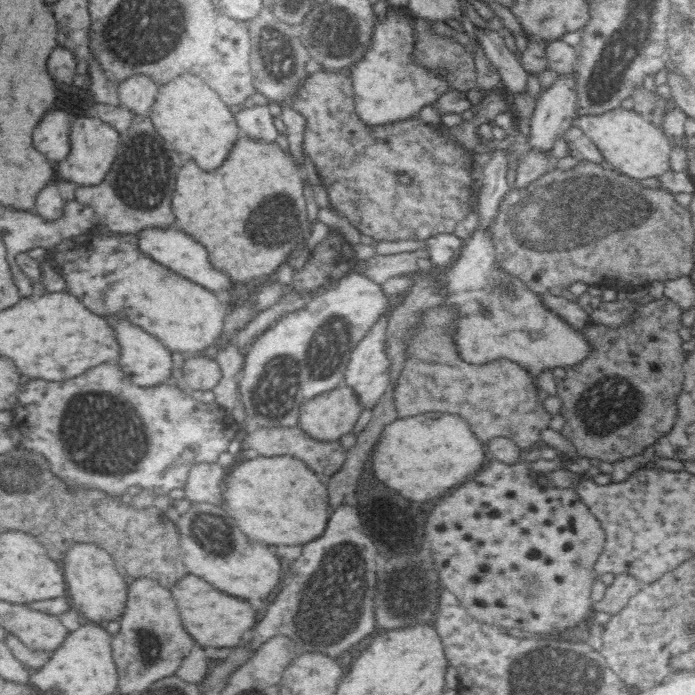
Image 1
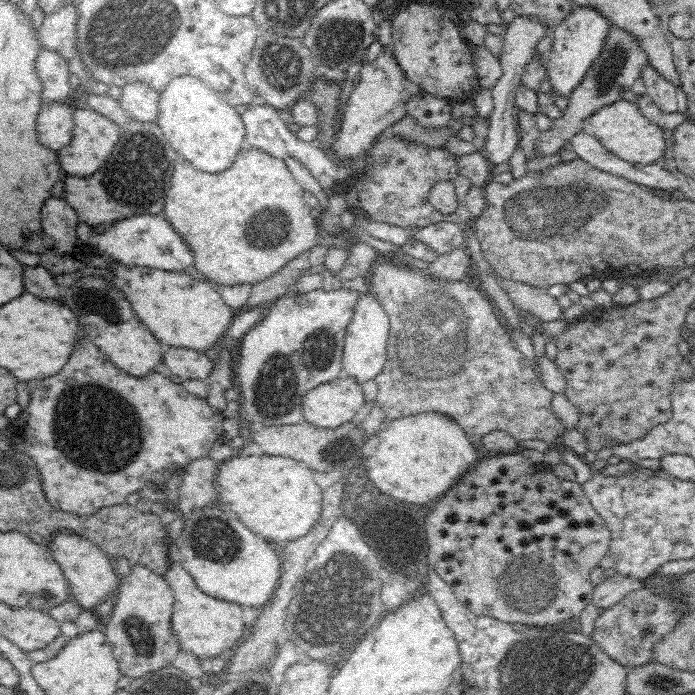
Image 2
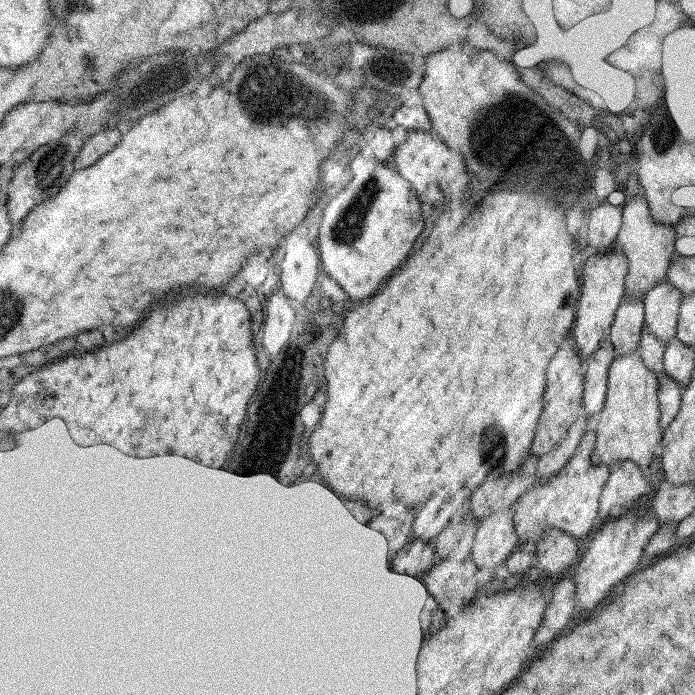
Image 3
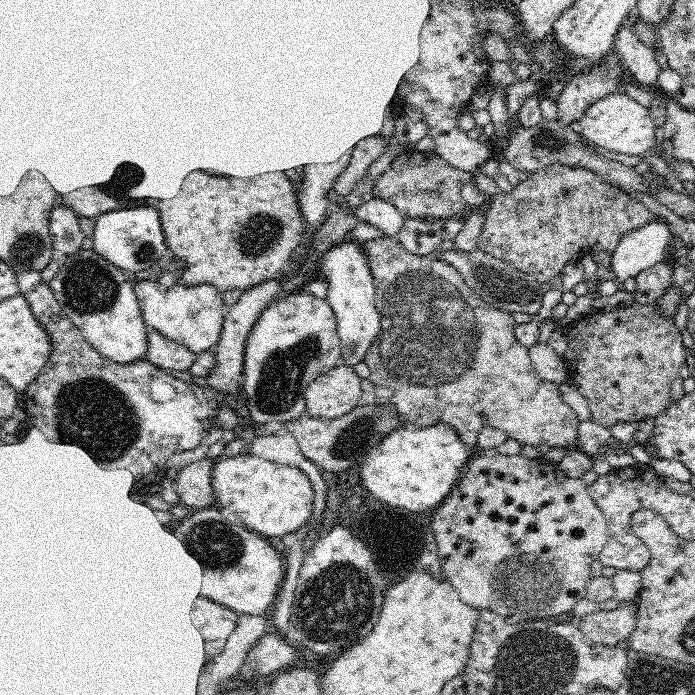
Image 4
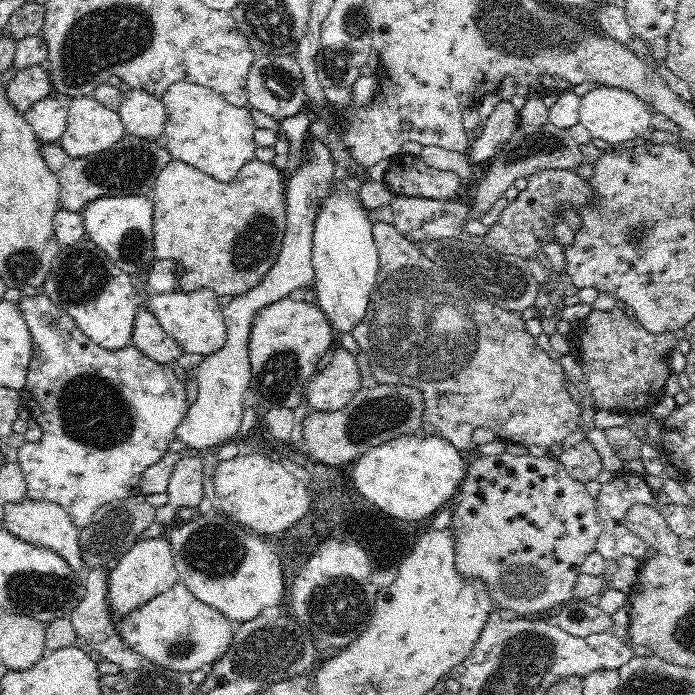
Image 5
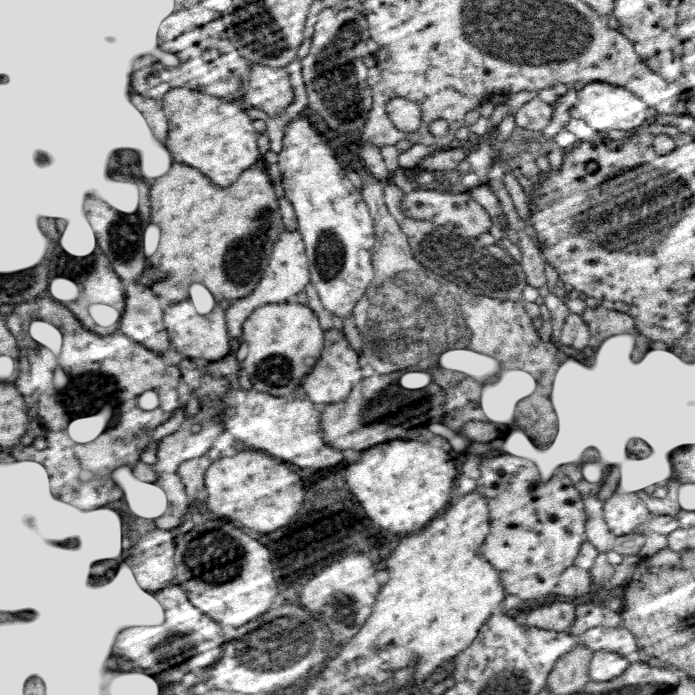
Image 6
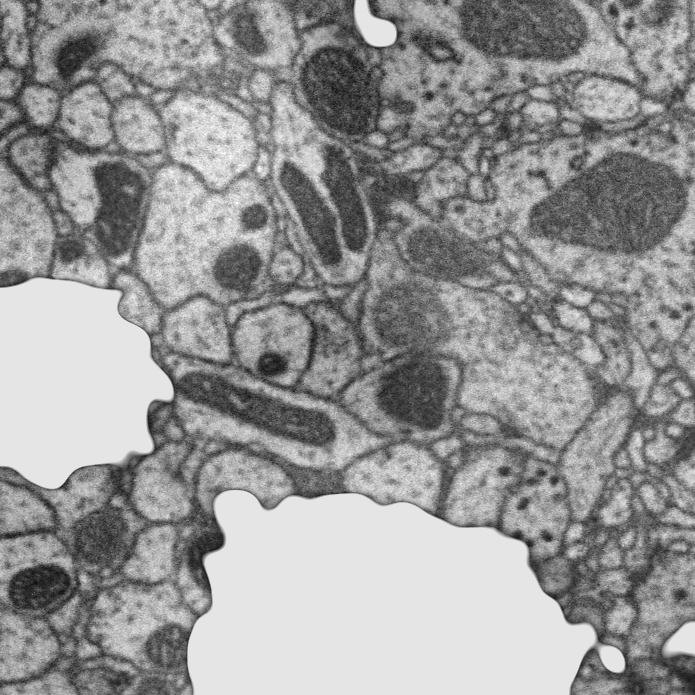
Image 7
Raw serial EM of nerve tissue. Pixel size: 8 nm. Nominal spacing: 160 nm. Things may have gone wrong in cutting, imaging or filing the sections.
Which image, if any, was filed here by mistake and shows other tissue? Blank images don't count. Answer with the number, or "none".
3

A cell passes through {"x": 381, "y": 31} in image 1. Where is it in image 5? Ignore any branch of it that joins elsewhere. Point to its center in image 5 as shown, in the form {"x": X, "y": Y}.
{"x": 215, "y": 418}

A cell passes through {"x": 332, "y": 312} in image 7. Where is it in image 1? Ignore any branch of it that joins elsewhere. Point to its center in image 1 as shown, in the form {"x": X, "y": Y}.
{"x": 332, "y": 416}

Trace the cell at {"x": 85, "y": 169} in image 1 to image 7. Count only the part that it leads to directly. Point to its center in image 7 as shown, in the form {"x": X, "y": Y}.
{"x": 85, "y": 115}

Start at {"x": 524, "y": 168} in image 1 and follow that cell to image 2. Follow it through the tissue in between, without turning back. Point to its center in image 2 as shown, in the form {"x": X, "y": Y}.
{"x": 619, "y": 67}

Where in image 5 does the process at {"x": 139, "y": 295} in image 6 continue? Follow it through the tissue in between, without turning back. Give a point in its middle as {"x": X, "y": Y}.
{"x": 149, "y": 337}

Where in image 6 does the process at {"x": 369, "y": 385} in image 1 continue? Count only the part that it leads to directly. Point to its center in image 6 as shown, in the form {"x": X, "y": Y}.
{"x": 339, "y": 233}

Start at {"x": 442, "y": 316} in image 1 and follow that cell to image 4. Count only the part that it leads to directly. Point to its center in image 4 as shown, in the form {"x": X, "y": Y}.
{"x": 443, "y": 355}

